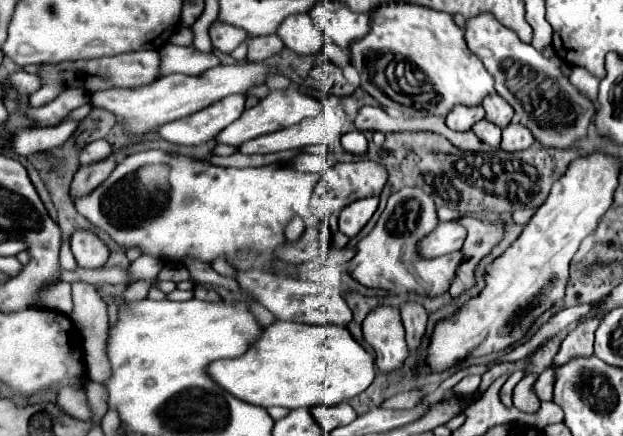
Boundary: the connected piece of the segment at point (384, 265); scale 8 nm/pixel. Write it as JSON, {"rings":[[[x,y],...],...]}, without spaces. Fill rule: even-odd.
{"rings":[[[403,188],[397,194],[391,194],[383,214],[379,216],[375,228],[357,244],[355,258],[347,264],[347,270],[355,280],[369,288],[383,288],[391,294],[399,292],[417,292],[437,296],[449,290],[449,282],[455,274],[457,264],[463,260],[461,252],[447,254],[435,260],[425,260],[417,254],[417,242],[427,236],[437,226],[435,202],[429,194],[417,188]]]}

